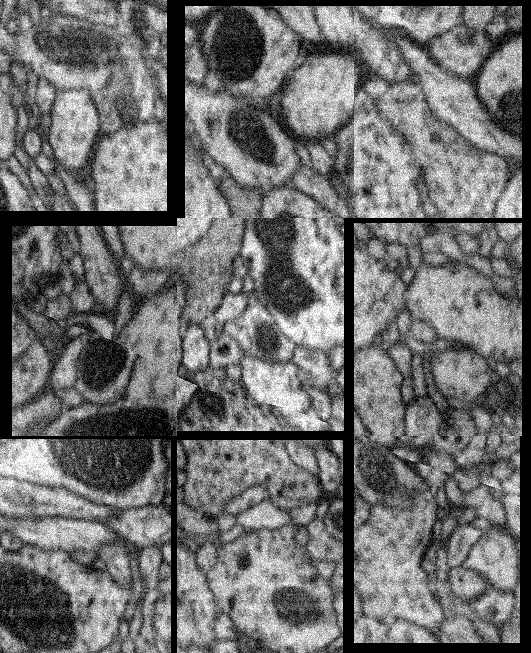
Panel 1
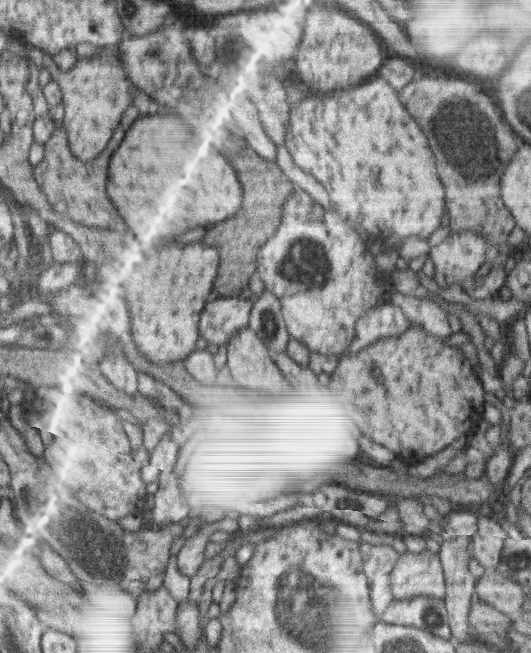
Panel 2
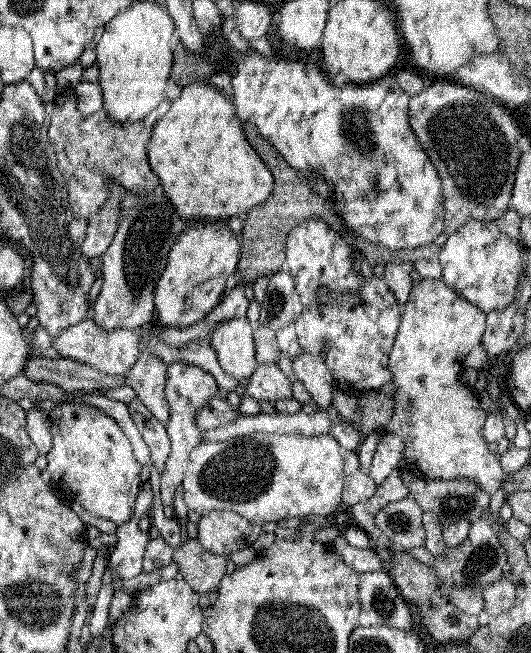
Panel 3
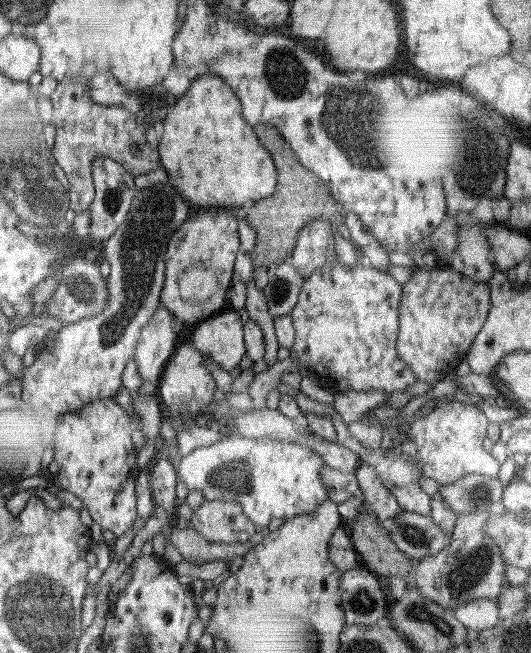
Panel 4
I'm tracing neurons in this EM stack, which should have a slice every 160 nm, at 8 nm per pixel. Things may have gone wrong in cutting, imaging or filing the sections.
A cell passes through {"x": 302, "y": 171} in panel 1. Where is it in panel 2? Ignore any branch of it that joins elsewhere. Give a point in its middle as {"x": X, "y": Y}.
{"x": 243, "y": 111}

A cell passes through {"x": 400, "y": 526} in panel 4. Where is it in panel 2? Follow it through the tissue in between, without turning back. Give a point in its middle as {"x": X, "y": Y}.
{"x": 337, "y": 502}

